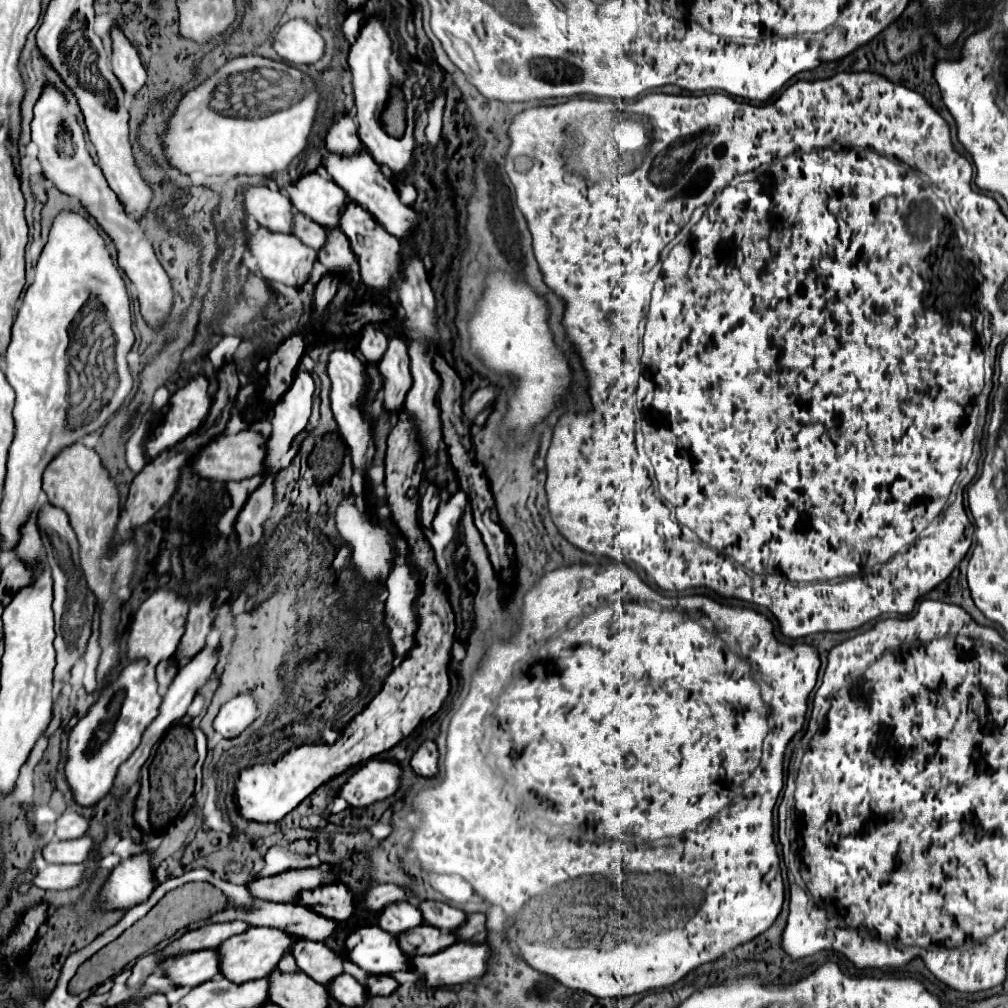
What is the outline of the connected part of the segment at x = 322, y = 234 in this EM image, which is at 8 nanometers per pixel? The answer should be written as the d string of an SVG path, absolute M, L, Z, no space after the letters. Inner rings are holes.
M302 213L296 215L294 219L294 235L308 247L312 249L320 249L326 245L326 237L328 237L328 229L322 225L316 225L314 221L310 221L308 217L304 217Z

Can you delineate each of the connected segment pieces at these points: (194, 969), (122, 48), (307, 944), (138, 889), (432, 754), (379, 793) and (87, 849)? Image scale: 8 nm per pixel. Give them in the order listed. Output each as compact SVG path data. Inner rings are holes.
M204 949L204 951L192 951L186 955L180 955L174 961L174 965L170 965L164 971L166 971L166 977L172 979L176 985L196 987L220 975L218 949Z
M112 29L112 69L118 77L122 89L134 97L144 85L146 85L146 71L140 63L140 57L136 49L130 45L130 41L124 37L120 29Z
M298 939L292 947L292 955L298 967L318 983L328 985L328 981L334 981L340 973L344 973L344 961L326 947L326 943Z
M144 853L120 861L102 889L108 909L130 909L142 903L154 891L150 857Z
M432 741L420 745L412 757L412 767L420 777L434 777L438 773L438 747Z
M372 759L366 765L362 765L342 787L340 797L350 803L350 807L366 807L370 803L382 801L390 795L394 795L400 787L400 777L402 777L402 767L392 761L392 759Z
M84 835L70 841L50 841L44 847L42 855L46 863L84 863L94 847L96 841L90 835Z

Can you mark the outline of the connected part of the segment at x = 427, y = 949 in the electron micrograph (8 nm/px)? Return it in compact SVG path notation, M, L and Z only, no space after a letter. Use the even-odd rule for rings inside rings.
M420 925L416 929L410 929L408 933L398 935L398 945L400 945L400 949L404 949L404 953L408 957L440 953L440 949L446 949L446 947L454 945L456 941L458 941L458 937L454 933L434 929L432 925Z

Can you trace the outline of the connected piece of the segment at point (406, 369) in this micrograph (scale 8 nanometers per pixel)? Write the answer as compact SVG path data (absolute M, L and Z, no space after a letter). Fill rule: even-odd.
M392 335L388 343L388 351L378 363L380 373L386 377L384 383L384 405L390 411L400 411L404 407L404 399L408 389L412 387L410 377L410 357L408 345L402 337Z

